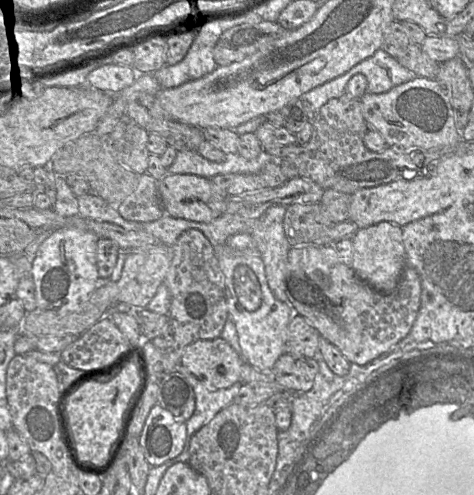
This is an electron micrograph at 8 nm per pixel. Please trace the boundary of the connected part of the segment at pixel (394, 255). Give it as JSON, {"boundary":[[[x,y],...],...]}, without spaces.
{"boundary":[[[380,222],[358,229],[351,240],[353,244],[351,267],[358,277],[379,292],[393,292],[406,266],[402,227],[389,222]]]}

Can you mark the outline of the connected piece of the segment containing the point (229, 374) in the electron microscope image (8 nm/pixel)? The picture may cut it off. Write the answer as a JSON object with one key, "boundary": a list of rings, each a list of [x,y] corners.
{"boundary":[[[221,337],[188,345],[181,364],[209,387],[228,388],[241,382],[243,359]]]}

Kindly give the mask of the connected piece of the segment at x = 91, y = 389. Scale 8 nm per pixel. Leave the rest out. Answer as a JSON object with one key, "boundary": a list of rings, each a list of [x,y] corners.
{"boundary":[[[133,362],[107,383],[88,381],[66,400],[65,413],[78,457],[92,466],[106,467],[112,460],[130,407],[141,387],[141,375]]]}

